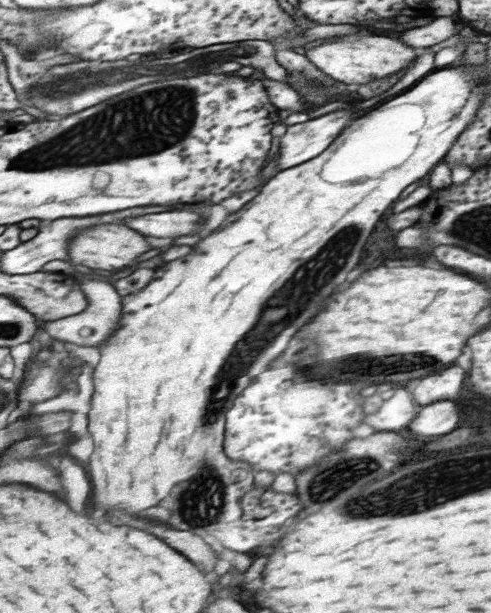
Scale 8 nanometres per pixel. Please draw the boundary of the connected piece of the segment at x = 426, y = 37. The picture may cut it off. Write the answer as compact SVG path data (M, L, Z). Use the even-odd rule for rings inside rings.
M450 16L433 17L431 24L405 30L401 33L401 42L405 42L411 48L423 48L423 46L433 46L443 40L449 40L456 34L456 23Z

